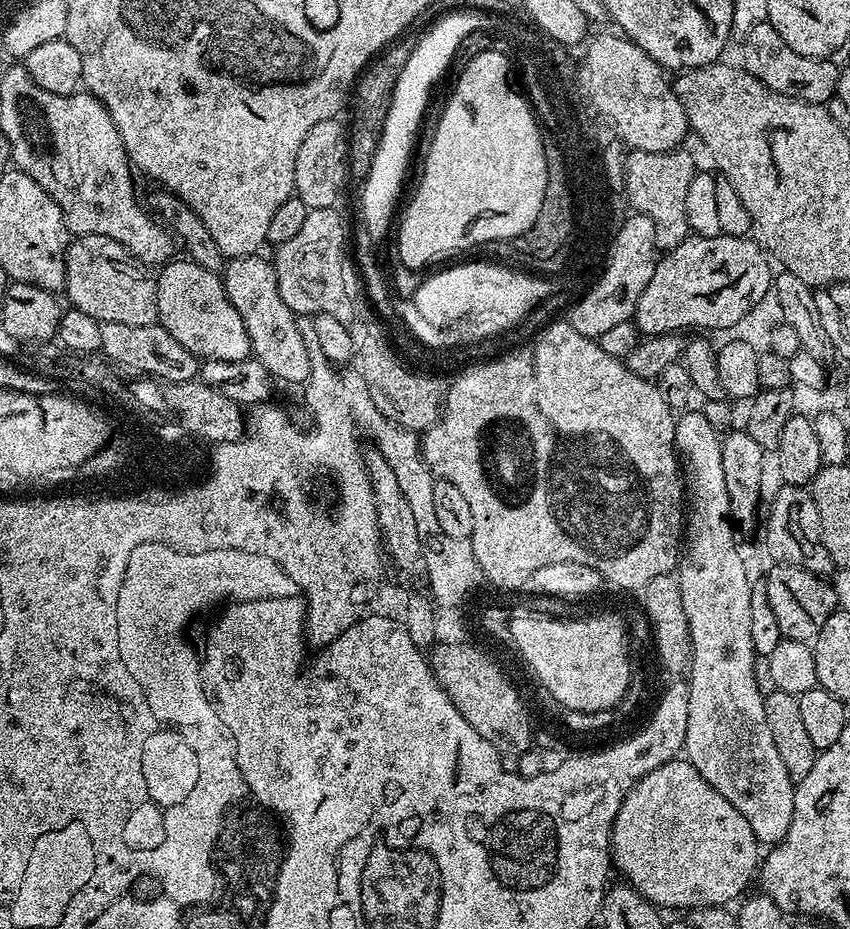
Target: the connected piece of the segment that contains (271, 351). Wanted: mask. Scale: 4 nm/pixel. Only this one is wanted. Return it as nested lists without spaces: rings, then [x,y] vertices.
[[[260,254],[233,256],[225,263],[222,279],[226,298],[230,298],[234,310],[238,310],[239,316],[242,317],[242,326],[246,326],[246,334],[250,338],[252,347],[251,355],[258,362],[262,362],[269,377],[276,382],[285,380],[288,384],[307,385],[312,378],[312,363],[310,354],[306,354],[306,342],[302,342],[300,321],[296,313],[290,310],[290,306],[286,306],[286,302],[282,302],[282,294],[278,294],[278,274],[275,263],[271,259],[263,260],[262,257],[263,255]]]

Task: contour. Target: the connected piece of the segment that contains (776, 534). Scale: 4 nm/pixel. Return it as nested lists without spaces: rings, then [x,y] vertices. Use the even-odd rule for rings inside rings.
[[[784,484],[776,492],[772,505],[768,508],[768,521],[763,521],[764,548],[768,551],[769,561],[778,564],[793,564],[799,568],[805,568],[815,576],[827,577],[828,571],[833,571],[834,565],[826,546],[822,542],[822,522],[818,518],[818,506],[814,506],[814,498],[807,487],[799,484]]]

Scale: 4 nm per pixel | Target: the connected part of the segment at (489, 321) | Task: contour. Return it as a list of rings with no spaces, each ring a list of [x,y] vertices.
[[[456,264],[453,268],[444,268],[433,276],[425,275],[410,303],[416,307],[416,313],[406,320],[412,336],[429,349],[448,348],[455,350],[463,345],[499,337],[515,328],[529,311],[541,300],[547,298],[548,284],[539,282],[535,274],[527,276],[516,268],[503,268],[500,264]]]

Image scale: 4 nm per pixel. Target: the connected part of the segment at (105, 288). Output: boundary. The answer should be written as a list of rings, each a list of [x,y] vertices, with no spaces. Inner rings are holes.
[[[77,236],[68,245],[66,282],[68,304],[101,322],[126,322],[126,326],[157,323],[156,276],[149,265],[135,260],[118,242],[105,236]]]

